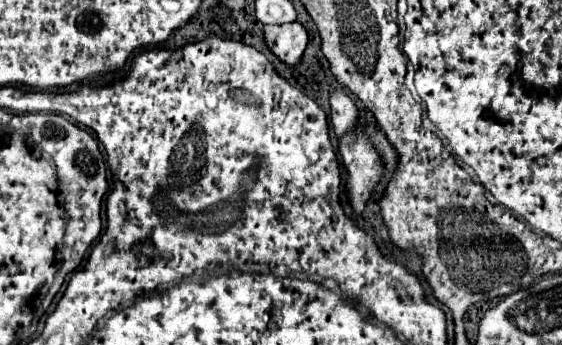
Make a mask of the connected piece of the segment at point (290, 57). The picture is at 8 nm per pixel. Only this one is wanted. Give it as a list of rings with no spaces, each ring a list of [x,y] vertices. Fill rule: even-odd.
[[[298,22],[288,26],[264,26],[264,42],[278,60],[292,68],[302,58],[302,52],[308,44],[308,34]]]

